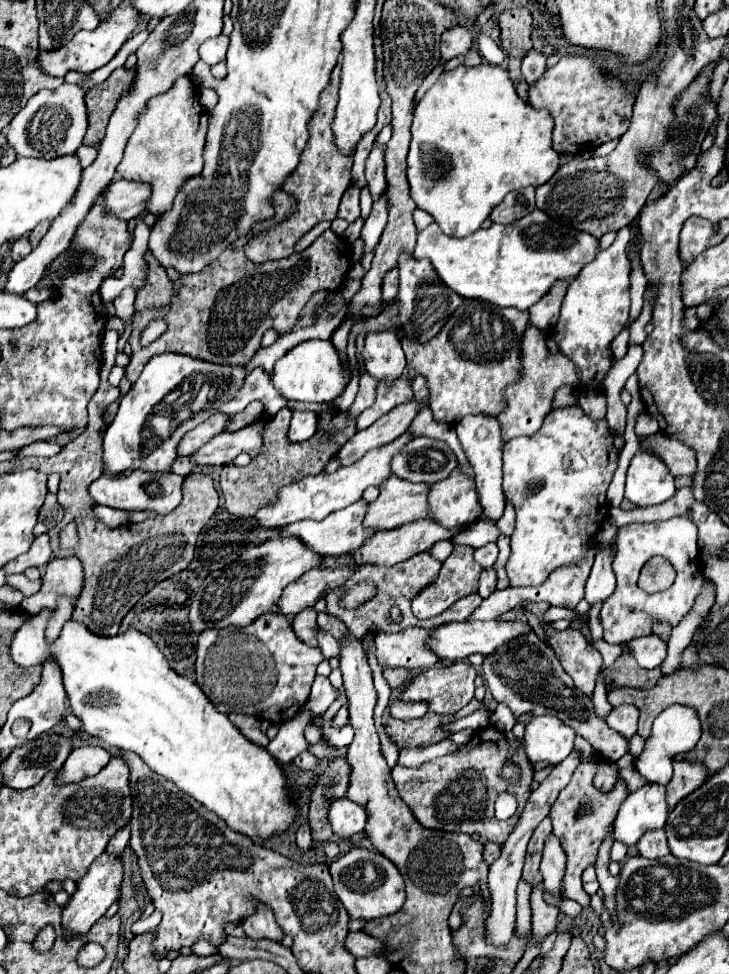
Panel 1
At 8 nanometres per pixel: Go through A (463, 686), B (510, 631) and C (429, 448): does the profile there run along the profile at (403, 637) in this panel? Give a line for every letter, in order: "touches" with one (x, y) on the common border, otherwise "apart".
A: touches (428, 668)
B: touches (429, 649)
C: apart

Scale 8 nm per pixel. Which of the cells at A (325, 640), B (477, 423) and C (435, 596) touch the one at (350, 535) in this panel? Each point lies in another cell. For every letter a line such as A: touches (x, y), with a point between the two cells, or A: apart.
A: apart
B: apart
C: apart

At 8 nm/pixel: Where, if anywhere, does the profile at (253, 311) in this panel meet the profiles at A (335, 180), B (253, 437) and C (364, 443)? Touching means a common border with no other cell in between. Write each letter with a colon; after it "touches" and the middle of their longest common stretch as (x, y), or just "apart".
A: touches (262, 262)
B: apart
C: apart

